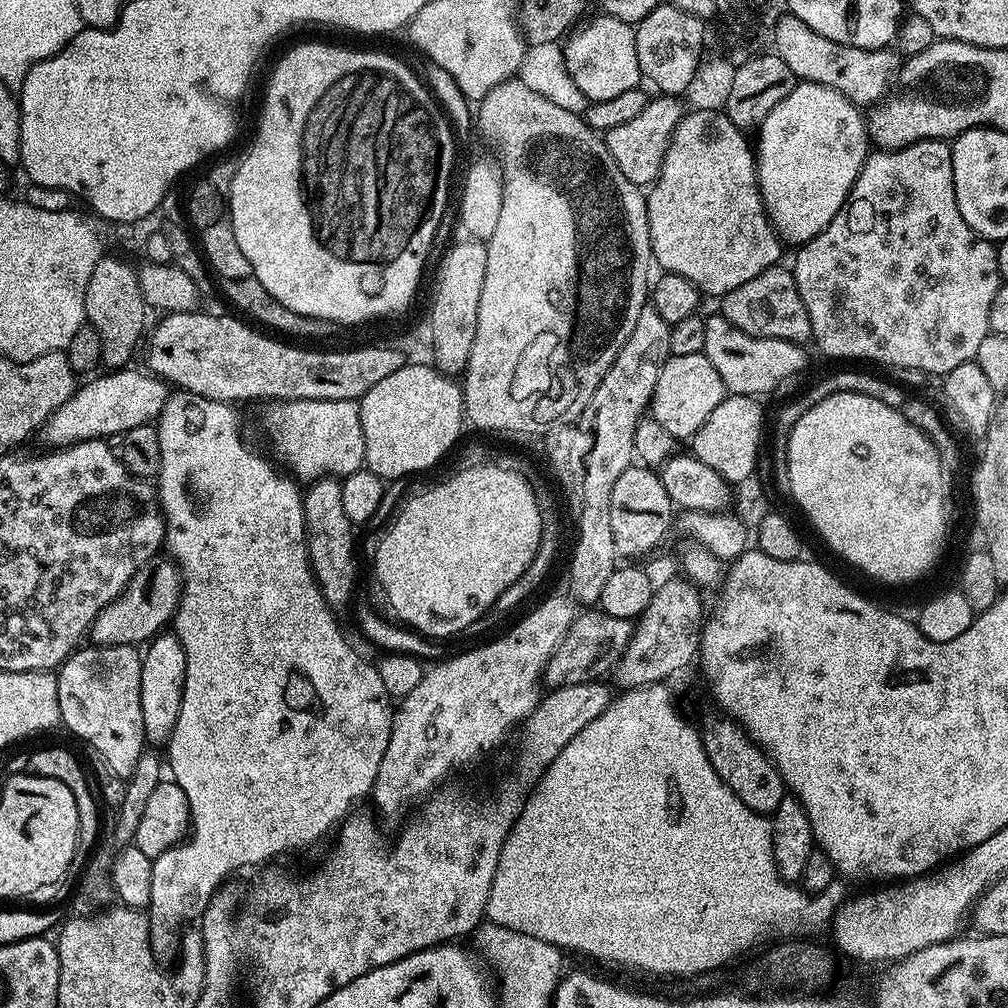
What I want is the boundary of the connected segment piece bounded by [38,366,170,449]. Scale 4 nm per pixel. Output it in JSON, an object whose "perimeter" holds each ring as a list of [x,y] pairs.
{"perimeter":[[[129,366],[108,370],[103,373],[105,376],[93,375],[89,384],[81,383],[76,393],[44,423],[38,433],[39,439],[44,439],[49,449],[65,448],[83,440],[103,440],[112,436],[120,438],[138,426],[153,423],[166,406],[169,385],[147,370],[135,372],[134,369]]]}

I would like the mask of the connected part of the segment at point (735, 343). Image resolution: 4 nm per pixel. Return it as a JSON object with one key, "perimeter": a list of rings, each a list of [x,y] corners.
{"perimeter":[[[713,314],[705,319],[707,342],[705,353],[722,378],[725,391],[734,396],[763,396],[802,371],[808,360],[801,345],[786,339],[754,338],[738,330],[724,316]]]}

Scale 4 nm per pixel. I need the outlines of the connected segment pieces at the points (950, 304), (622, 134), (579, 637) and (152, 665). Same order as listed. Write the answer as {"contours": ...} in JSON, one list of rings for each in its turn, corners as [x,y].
{"contours":[[[[919,140],[905,148],[873,151],[864,160],[864,168],[850,190],[848,201],[838,214],[834,214],[834,222],[830,222],[830,226],[826,226],[826,230],[822,230],[822,234],[809,244],[799,245],[797,251],[800,253],[794,263],[794,275],[798,294],[802,294],[802,302],[806,305],[806,314],[810,314],[814,344],[836,360],[873,360],[876,364],[888,364],[892,368],[913,367],[939,374],[954,370],[954,366],[962,366],[962,362],[967,360],[975,360],[982,338],[986,338],[990,331],[990,302],[994,302],[994,294],[998,294],[1002,283],[996,250],[995,243],[979,239],[970,226],[966,226],[966,218],[962,218],[962,210],[958,210],[949,141]]],[[[653,95],[642,114],[637,114],[635,118],[630,118],[630,122],[622,122],[622,126],[616,126],[603,133],[606,146],[610,150],[610,158],[618,162],[618,170],[622,170],[622,174],[626,174],[630,182],[651,186],[660,177],[662,162],[666,158],[666,150],[670,146],[674,130],[686,115],[685,105],[680,105],[680,102],[674,96]]],[[[598,608],[585,612],[588,613],[577,615],[566,638],[551,656],[544,679],[549,687],[583,684],[588,680],[603,677],[602,674],[607,671],[609,673],[621,660],[632,640],[633,621],[616,618]]],[[[157,634],[148,641],[142,652],[142,726],[144,738],[149,745],[164,746],[172,737],[174,726],[178,722],[178,710],[182,706],[182,690],[186,682],[186,650],[174,634]]]]}

